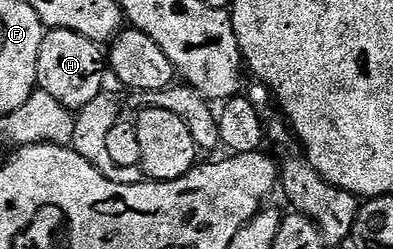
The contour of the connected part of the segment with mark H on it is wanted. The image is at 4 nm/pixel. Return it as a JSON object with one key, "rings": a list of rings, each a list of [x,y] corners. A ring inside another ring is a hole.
{"rings":[[[70,29],[45,30],[42,49],[38,49],[36,85],[39,90],[50,93],[50,97],[62,101],[62,105],[79,109],[90,105],[90,101],[105,90],[104,71],[106,75],[106,55],[101,44]]]}

